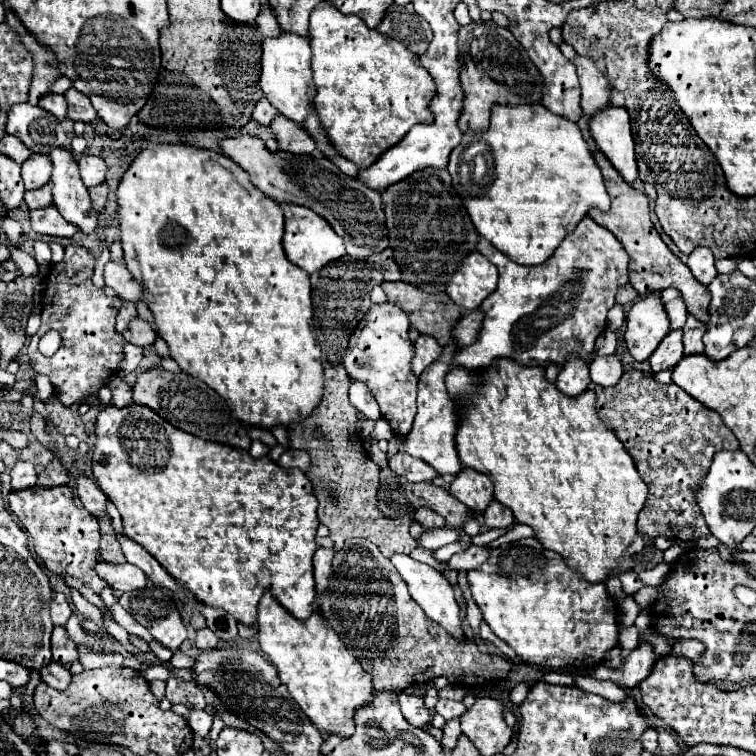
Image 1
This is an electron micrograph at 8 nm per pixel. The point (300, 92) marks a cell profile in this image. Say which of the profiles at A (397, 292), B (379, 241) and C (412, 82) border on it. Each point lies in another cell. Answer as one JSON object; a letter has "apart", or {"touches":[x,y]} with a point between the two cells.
{"A":"apart","B":{"touches":[336,164]},"C":{"touches":[317,114]}}

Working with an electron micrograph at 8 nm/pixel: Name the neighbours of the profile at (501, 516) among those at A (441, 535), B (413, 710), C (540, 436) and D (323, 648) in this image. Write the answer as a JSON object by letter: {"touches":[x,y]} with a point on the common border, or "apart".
{"A":"apart","B":"apart","C":{"touches":[508,508]},"D":"apart"}

